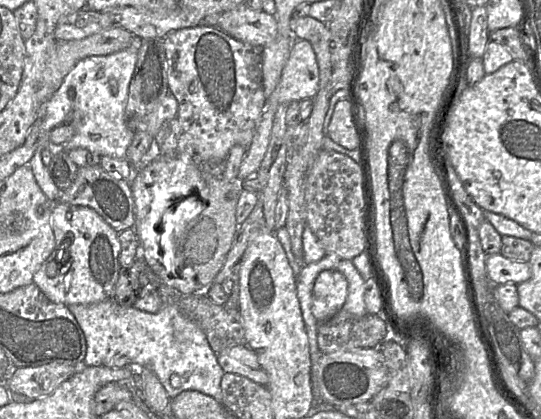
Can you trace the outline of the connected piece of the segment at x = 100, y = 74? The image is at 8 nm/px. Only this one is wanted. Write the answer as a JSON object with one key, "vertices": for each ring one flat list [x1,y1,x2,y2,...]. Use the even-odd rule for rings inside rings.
{"vertices":[[136,40,128,48,109,55,91,56,80,60,65,76,60,87,46,104,39,108,39,117,42,117,42,120,36,150,29,166,49,201,58,202,61,192,53,182,48,167,42,162,43,150,47,149,52,155,57,155,62,151,84,148,100,157,126,159,126,151,133,140,134,132,127,127,124,114,140,41],[63,124,71,125,75,129,74,136,64,145,52,143,49,139,51,130]]}

